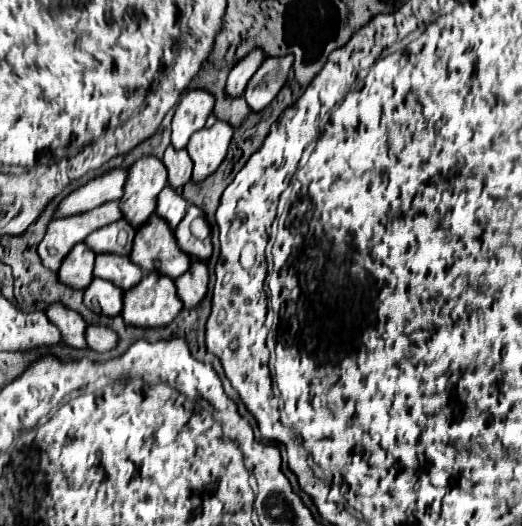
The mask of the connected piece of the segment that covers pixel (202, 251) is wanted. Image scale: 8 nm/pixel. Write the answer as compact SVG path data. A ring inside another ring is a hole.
M190 206L188 212L186 212L186 216L184 216L184 220L176 226L174 236L176 236L176 240L178 240L178 244L180 244L180 248L182 248L184 252L188 252L190 256L196 256L196 258L200 258L200 260L208 260L210 254L212 254L210 238L198 240L198 238L194 238L192 232L190 232L190 222L192 222L194 218L198 218L198 216L204 216L204 212L200 212L200 208L196 208L196 206Z

